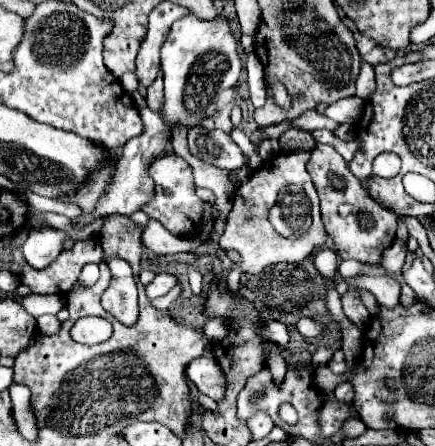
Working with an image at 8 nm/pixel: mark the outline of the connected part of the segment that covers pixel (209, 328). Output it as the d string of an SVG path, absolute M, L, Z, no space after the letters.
M210 320L210 322L206 322L204 332L210 338L210 342L216 342L216 340L222 340L222 336L226 336L228 328L226 328L226 324L222 320L220 322L218 320Z

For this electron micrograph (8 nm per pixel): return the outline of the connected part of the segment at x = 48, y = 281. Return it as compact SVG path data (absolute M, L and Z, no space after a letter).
M96 238L80 240L70 250L62 250L62 254L48 268L36 270L30 264L24 264L20 282L36 294L64 296L76 284L82 266L90 262L100 264L102 258L104 258L104 248Z

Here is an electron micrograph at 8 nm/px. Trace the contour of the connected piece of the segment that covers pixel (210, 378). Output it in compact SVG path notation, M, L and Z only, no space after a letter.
M194 358L186 368L186 376L198 386L200 392L214 400L220 400L224 394L224 376L214 358Z

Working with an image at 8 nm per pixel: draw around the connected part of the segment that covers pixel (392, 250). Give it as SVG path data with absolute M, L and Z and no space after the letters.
M398 240L384 250L384 256L380 260L380 268L384 268L388 274L400 276L402 274L402 266L404 266L404 258L406 258L406 246L402 246Z

